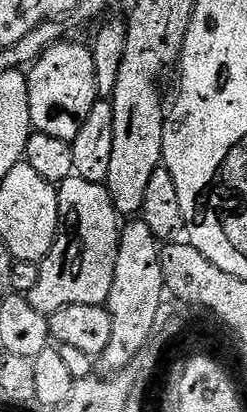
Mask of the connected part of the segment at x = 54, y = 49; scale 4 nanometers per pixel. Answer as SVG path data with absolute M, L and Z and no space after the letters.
M55 43L43 52L34 64L30 65L26 73L29 86L29 114L31 127L36 132L49 134L49 138L61 138L68 142L75 140L81 134L81 126L85 126L85 118L93 110L93 106L100 100L97 86L97 66L93 62L93 51L83 44Z

